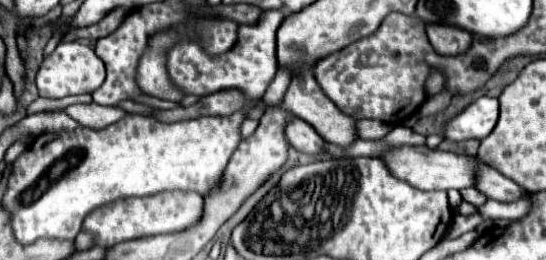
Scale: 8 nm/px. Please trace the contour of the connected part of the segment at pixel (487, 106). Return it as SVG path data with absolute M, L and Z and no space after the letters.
M482 96L446 126L446 138L450 138L450 140L470 140L470 138L482 140L494 130L498 117L498 99Z

